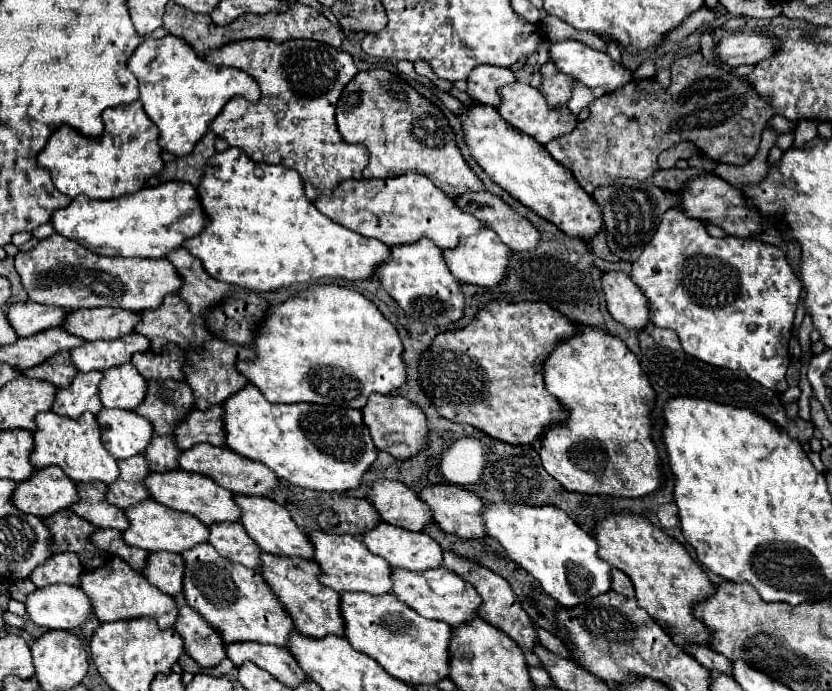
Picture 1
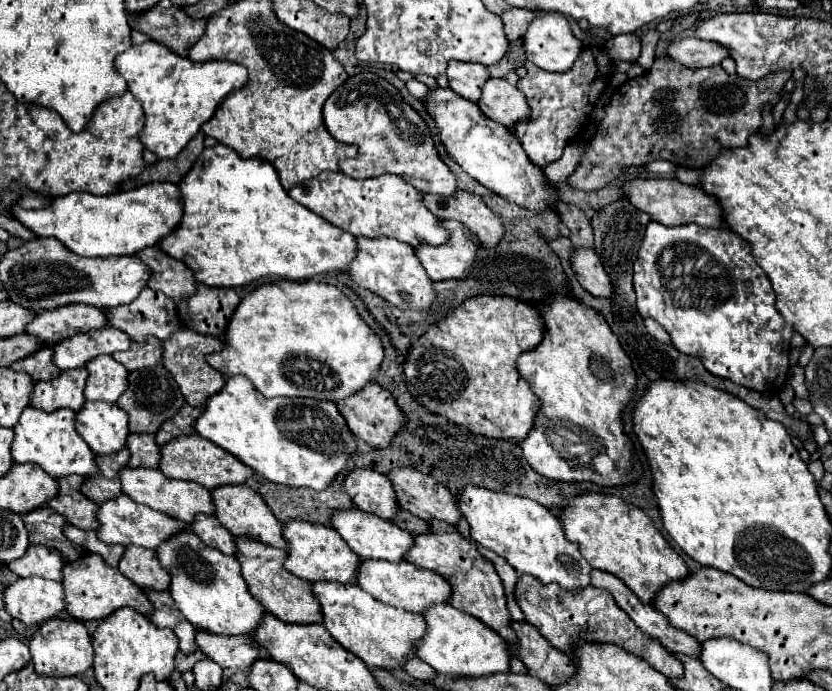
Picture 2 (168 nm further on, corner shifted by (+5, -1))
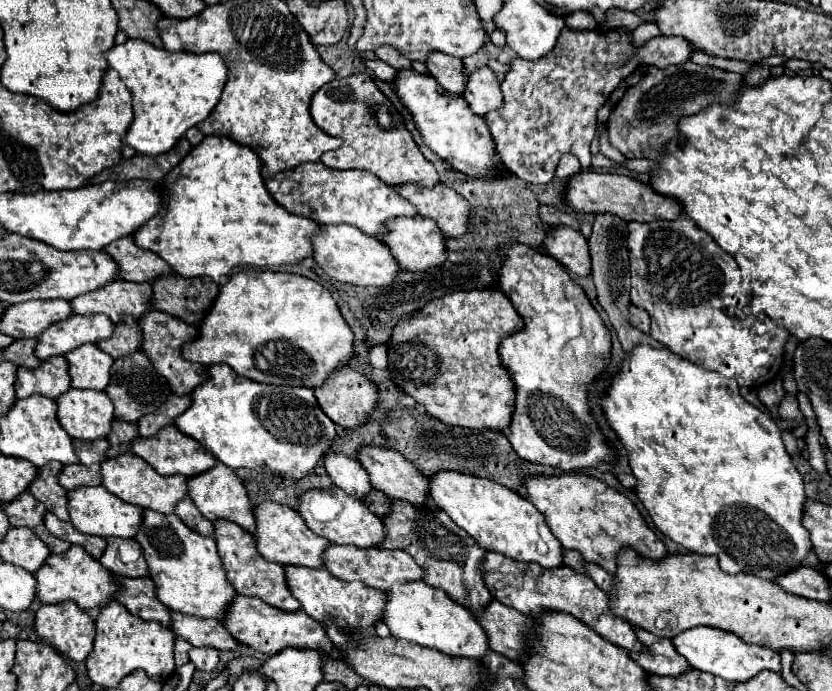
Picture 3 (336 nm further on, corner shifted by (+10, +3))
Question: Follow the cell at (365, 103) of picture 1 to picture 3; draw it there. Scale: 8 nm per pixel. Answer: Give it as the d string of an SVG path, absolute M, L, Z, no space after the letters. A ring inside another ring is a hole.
M356 73L344 79L332 79L320 91L314 93L310 103L310 115L314 123L332 137L340 137L344 143L336 151L328 151L320 161L330 169L364 169L374 173L390 187L402 183L418 183L434 187L438 173L434 165L416 147L412 135L404 127L400 113L380 93L370 75Z

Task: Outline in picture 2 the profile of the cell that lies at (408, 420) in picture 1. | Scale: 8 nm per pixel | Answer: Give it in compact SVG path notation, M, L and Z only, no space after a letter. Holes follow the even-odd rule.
M369 383L359 393L351 395L335 405L341 411L341 415L345 417L353 435L371 447L389 447L389 443L395 439L397 431L401 431L401 423L405 423L405 413L397 407L393 395L377 383Z

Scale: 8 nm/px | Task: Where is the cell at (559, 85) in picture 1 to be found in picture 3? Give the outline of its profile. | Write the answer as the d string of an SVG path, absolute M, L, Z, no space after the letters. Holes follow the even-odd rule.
M564 27L560 43L548 59L536 63L512 59L510 71L500 83L504 107L490 111L484 121L492 133L496 153L504 167L526 183L548 183L564 153L580 159L582 169L590 167L590 141L596 131L596 113L608 101L610 93L634 73L640 65L670 67L690 59L692 47L680 37L652 37L644 45L636 45L632 31L594 29L572 31Z

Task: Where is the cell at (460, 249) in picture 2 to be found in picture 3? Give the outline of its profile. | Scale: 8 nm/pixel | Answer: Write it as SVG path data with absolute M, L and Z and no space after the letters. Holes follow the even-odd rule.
M396 217L396 219L388 219L388 223L384 223L384 235L376 235L384 245L388 245L392 257L396 259L398 267L406 269L406 271L428 271L440 263L444 263L446 257L446 237L440 233L440 229L436 227L436 223L432 219L426 217Z

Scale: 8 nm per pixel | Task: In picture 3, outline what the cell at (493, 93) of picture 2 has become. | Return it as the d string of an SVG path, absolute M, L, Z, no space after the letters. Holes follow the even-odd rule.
M480 67L468 75L462 97L476 115L486 115L488 111L502 107L500 81L496 79L490 67Z

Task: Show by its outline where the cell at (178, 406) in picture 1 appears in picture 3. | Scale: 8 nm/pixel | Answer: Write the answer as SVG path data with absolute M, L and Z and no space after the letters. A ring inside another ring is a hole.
M142 351L114 359L110 375L112 375L112 381L108 383L106 393L114 403L114 417L128 421L128 423L136 423L142 415L158 411L170 393L166 379L156 373L150 359Z

